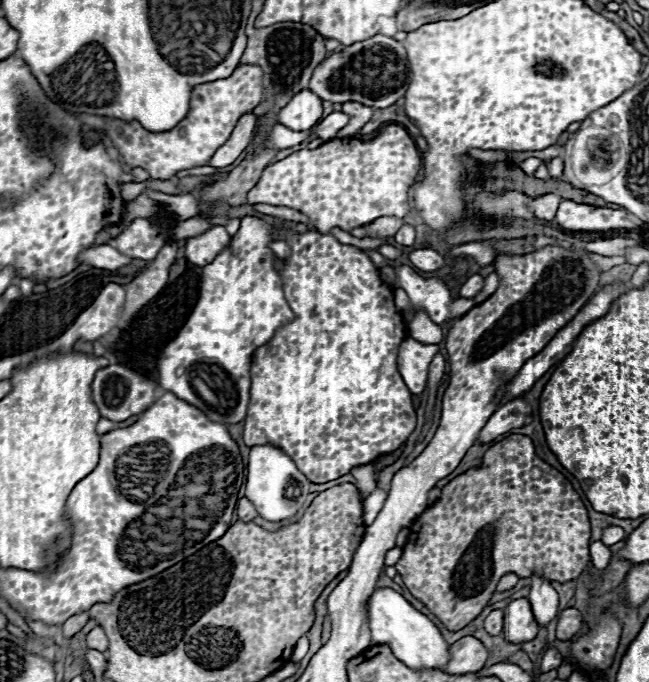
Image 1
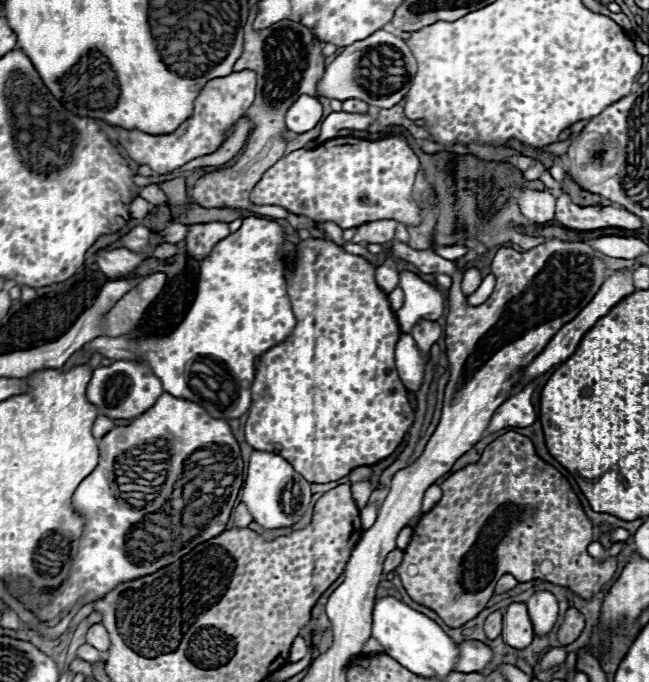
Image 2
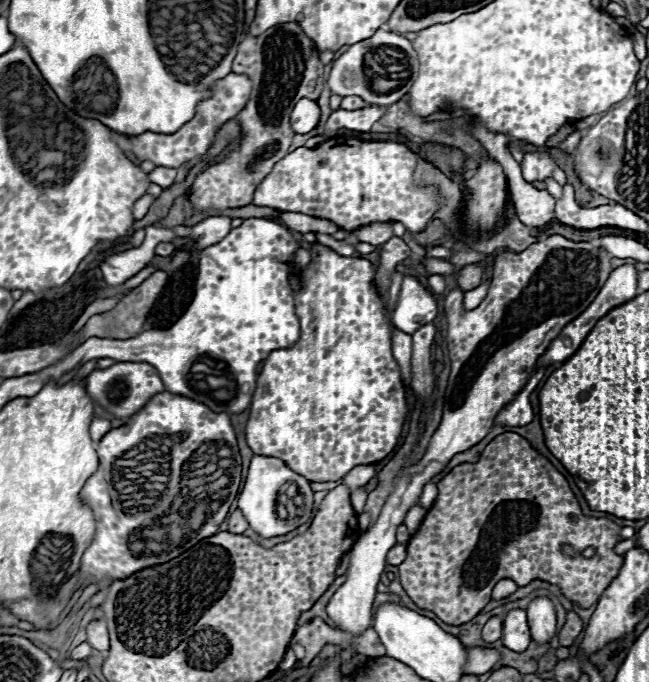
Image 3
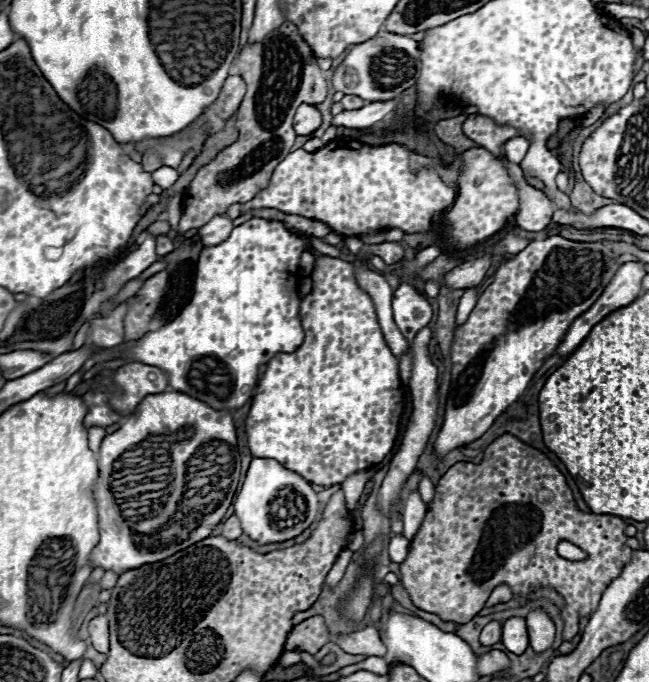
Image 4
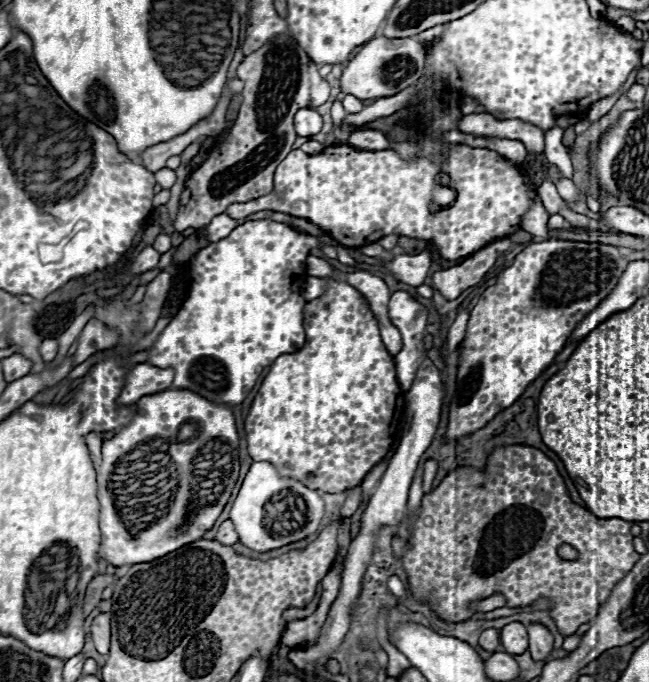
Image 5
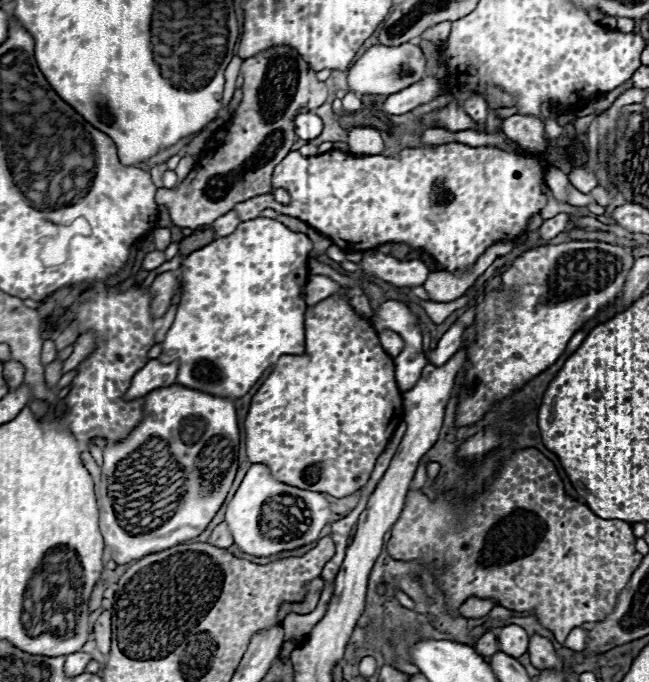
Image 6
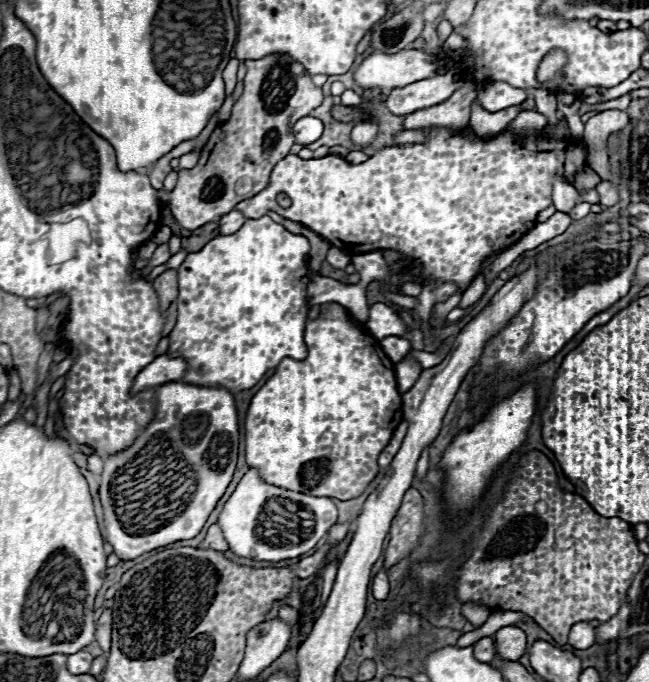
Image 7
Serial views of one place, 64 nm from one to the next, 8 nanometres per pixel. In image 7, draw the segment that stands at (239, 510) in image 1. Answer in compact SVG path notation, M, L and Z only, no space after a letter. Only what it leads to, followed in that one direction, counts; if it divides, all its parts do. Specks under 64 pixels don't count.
M216 524L208 528L206 538L202 540L200 548L208 548L208 550L216 550L216 552L226 552L228 550L228 544L226 544L226 540L222 536L222 530Z

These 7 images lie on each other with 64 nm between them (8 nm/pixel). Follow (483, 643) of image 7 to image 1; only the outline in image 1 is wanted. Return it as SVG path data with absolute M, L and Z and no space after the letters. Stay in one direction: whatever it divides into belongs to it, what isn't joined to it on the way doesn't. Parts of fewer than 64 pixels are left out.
M492 610L484 620L484 628L490 636L498 636L502 632L502 616L504 616L502 610Z

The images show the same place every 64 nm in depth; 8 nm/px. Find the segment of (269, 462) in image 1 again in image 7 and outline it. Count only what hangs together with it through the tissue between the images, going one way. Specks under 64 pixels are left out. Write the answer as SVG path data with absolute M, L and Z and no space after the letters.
M250 468L238 482L230 500L224 504L216 524L222 528L224 540L236 556L258 562L280 562L298 558L312 550L324 538L330 526L336 524L336 520L338 510L332 498L308 496L264 484L258 470Z

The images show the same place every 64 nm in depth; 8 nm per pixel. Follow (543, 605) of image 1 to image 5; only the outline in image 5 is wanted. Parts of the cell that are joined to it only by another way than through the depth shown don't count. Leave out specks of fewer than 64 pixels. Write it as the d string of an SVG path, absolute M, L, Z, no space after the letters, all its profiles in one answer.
M530 624L528 626L528 636L530 636L530 654L534 660L544 660L550 662L552 660L552 634L550 630L546 630L542 624Z

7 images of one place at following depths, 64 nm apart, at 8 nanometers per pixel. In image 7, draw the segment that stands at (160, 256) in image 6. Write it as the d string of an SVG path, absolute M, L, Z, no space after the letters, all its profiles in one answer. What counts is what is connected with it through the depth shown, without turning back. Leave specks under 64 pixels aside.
M160 244L158 248L156 248L156 252L154 252L154 256L152 256L152 260L150 260L150 266L154 268L154 266L160 266L160 264L164 264L164 262L168 262L168 258L170 258L172 254L168 252L168 244Z

